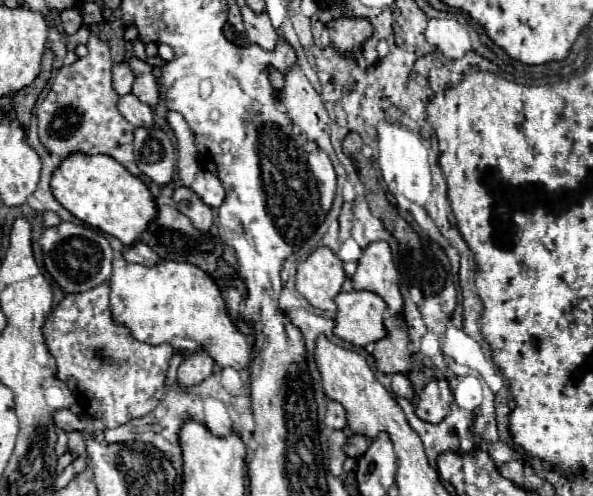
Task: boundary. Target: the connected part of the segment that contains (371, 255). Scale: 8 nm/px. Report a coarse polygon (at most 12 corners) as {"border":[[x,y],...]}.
{"border":[[388,242],[362,250],[354,290],[382,296],[402,310],[398,272]]}

